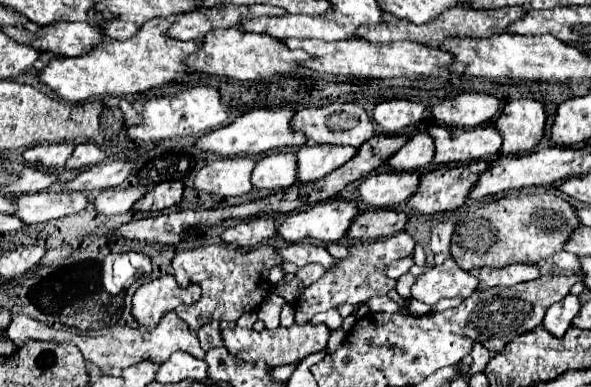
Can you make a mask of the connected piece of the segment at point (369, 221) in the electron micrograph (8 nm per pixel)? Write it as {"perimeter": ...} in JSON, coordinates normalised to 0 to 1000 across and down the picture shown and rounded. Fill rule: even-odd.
{"perimeter":[[[638,540],[611,550],[591,587],[587,612],[597,618],[638,618],[675,602],[689,576],[689,556],[668,540]]]}

